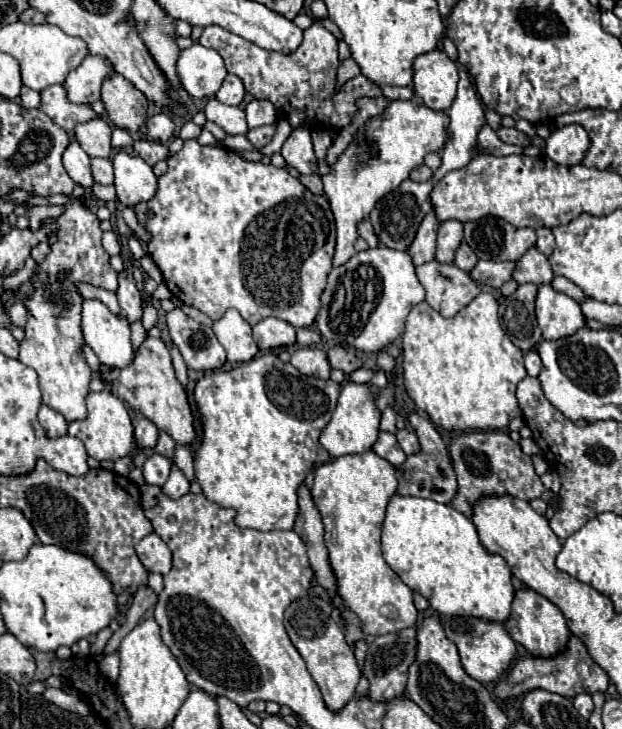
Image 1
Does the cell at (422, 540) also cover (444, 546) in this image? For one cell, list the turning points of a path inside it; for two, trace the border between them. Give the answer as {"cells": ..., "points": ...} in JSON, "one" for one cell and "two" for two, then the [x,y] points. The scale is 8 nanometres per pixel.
{"cells":"one","points":[[442,536]]}

